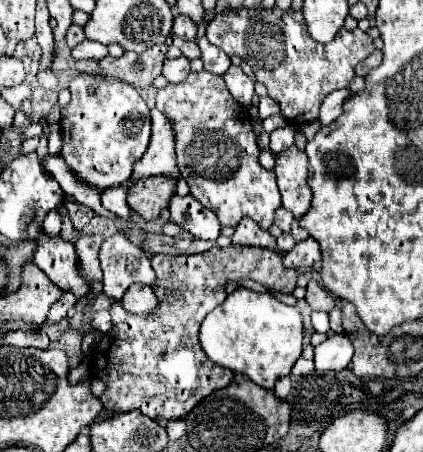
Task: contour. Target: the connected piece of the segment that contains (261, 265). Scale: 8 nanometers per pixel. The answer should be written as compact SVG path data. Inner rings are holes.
M231 244L231 246L227 246L227 248L219 248L219 246L215 246L215 248L211 248L211 250L203 252L203 254L195 254L195 256L167 256L167 254L155 254L155 256L151 258L151 264L155 266L155 272L157 272L157 280L159 280L159 284L155 284L155 288L153 288L153 290L155 290L155 294L159 296L161 306L157 308L157 312L155 312L153 316L141 318L141 316L127 312L121 304L113 304L110 309L113 328L111 328L111 332L103 334L103 338L95 344L95 350L91 350L91 356L95 358L95 362L93 362L93 372L95 372L95 376L97 376L97 378L101 378L101 380L107 384L107 390L105 390L105 392L103 392L103 396L101 396L103 406L105 406L107 410L111 410L111 412L141 410L143 414L147 414L147 416L151 416L151 418L155 418L155 420L183 418L183 416L185 416L185 414L189 414L189 412L193 410L193 406L195 406L195 404L199 404L205 396L209 396L211 392L219 390L219 388L223 388L223 386L227 386L227 384L233 380L233 372L231 372L229 368L223 368L223 366L219 366L219 364L211 362L211 360L205 356L205 352L203 352L203 348L201 348L201 344L199 344L199 326L201 326L201 322L205 320L205 316L207 316L213 308L217 308L217 306L221 306L221 304L223 304L223 300L225 300L225 296L227 296L223 288L225 288L225 284L227 284L229 280L239 280L239 282L241 282L241 280L251 278L251 280L255 280L255 282L261 282L261 284L263 284L265 288L269 288L271 292L285 292L285 294L291 294L291 292L295 290L295 286L297 286L297 270L285 268L285 266L283 266L283 262L281 262L281 258L283 258L283 256L281 256L277 250L257 248L257 246L235 246L235 244Z

